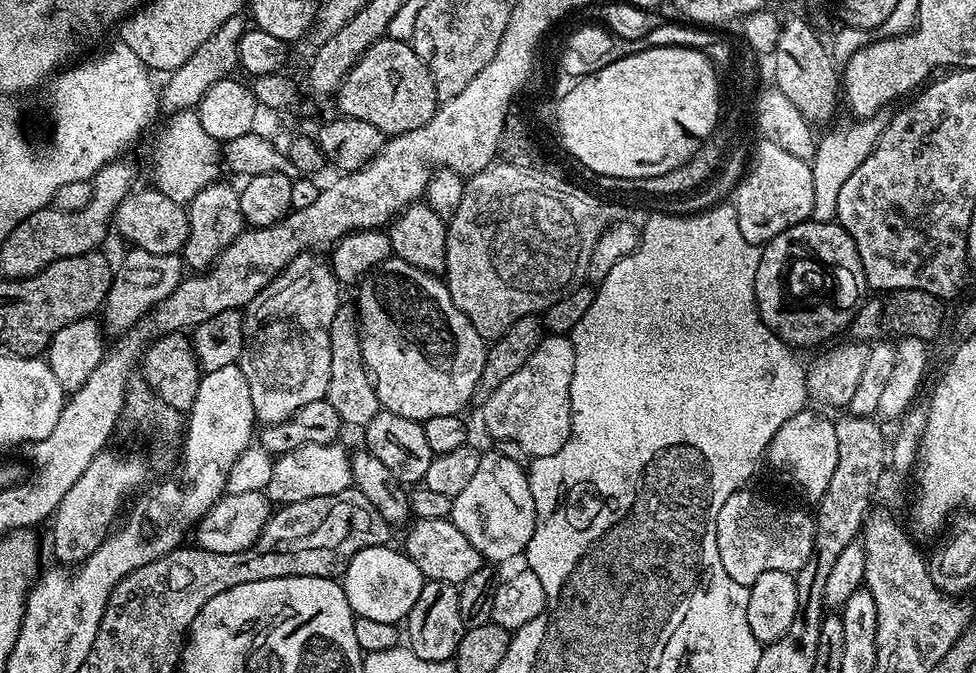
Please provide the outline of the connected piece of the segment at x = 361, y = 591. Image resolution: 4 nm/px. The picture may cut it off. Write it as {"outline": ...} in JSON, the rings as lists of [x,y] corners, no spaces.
{"outline":[[[379,544],[358,550],[358,554],[350,558],[343,570],[342,583],[346,602],[350,602],[356,616],[399,625],[407,621],[410,610],[414,610],[414,602],[418,602],[418,594],[422,594],[422,586],[426,581],[422,570],[414,566],[411,558],[399,547],[392,547]]]}

